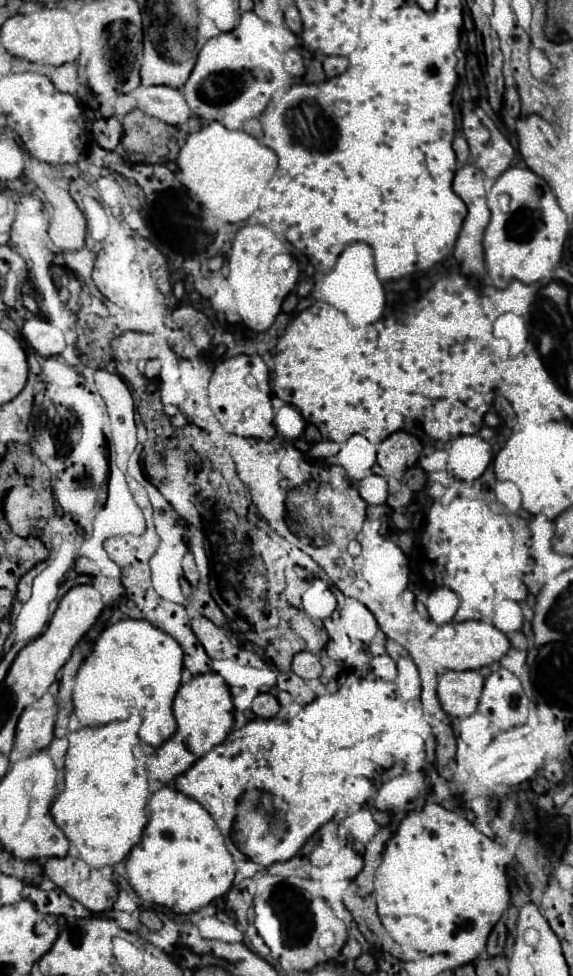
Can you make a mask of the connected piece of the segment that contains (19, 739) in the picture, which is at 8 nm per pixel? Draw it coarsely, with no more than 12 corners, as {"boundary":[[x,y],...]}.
{"boundary":[[27,707],[17,723],[15,749],[29,757],[49,747],[55,715]]}

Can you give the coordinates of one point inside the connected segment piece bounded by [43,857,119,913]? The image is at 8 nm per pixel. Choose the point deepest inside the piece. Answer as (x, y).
(90, 888)

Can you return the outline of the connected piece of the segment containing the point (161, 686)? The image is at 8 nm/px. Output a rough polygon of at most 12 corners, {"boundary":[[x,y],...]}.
{"boundary":[[139,619],[107,625],[75,677],[83,727],[137,707],[139,739],[177,729],[183,651]]}

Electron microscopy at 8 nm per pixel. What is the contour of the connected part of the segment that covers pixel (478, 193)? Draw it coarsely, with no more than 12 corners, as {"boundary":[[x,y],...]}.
{"boundary":[[477,167],[457,171],[453,189],[463,201],[485,197],[485,177]]}

